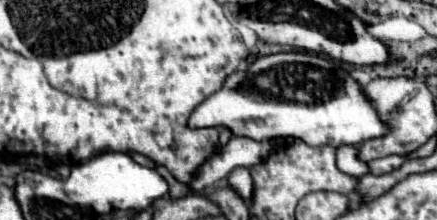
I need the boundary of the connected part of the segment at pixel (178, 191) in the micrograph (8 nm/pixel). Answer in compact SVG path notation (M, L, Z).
M158 165L156 171L168 181L168 185L170 185L170 195L172 195L172 197L184 197L184 195L188 193L188 189L186 189L184 185L180 185L180 183L178 183L178 181L176 181L176 179L174 179L162 165Z

